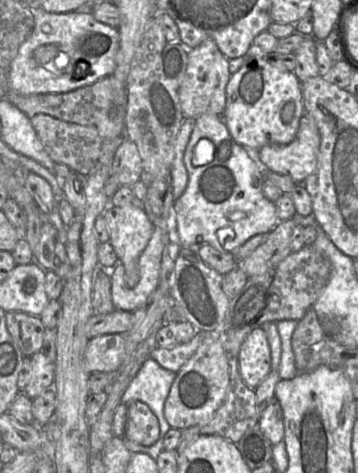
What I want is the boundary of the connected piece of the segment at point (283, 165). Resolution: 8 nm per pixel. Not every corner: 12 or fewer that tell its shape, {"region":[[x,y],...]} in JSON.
{"region":[[305,113],[295,139],[258,150],[264,171],[296,184],[315,172],[320,134]]}

